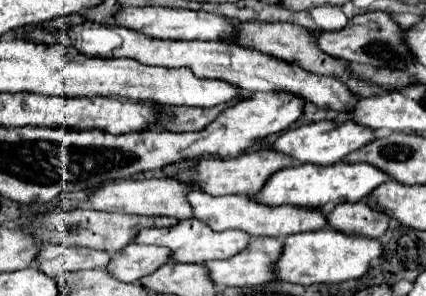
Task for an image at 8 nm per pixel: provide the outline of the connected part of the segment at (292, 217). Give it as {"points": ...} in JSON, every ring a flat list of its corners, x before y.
{"points":[[194,190,190,194,190,204,194,208,194,218,206,222,212,230,244,230,252,236,290,236,298,232,314,232,328,226,328,220,322,208,304,208,304,206,268,206,262,202,254,202,248,196,210,196,206,192]]}

